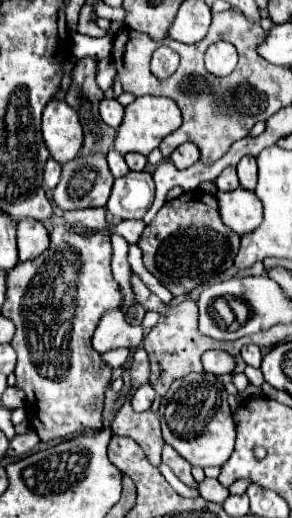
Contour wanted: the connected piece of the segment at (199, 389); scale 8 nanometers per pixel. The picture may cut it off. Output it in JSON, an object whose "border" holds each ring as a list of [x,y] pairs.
{"border":[[[189,373],[183,379],[175,379],[161,399],[159,407],[163,439],[191,465],[211,467],[223,465],[235,445],[235,423],[227,403],[227,391],[221,379],[211,373]]]}

